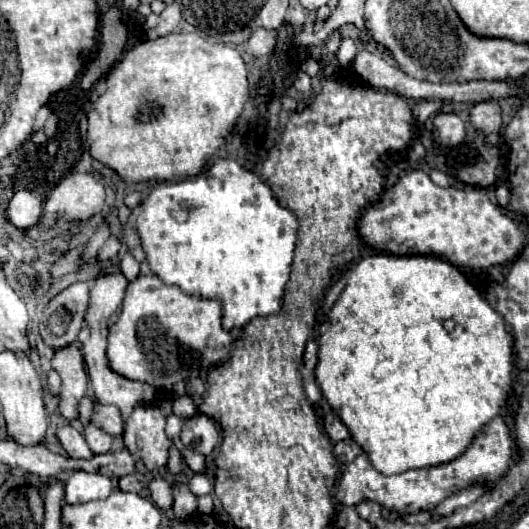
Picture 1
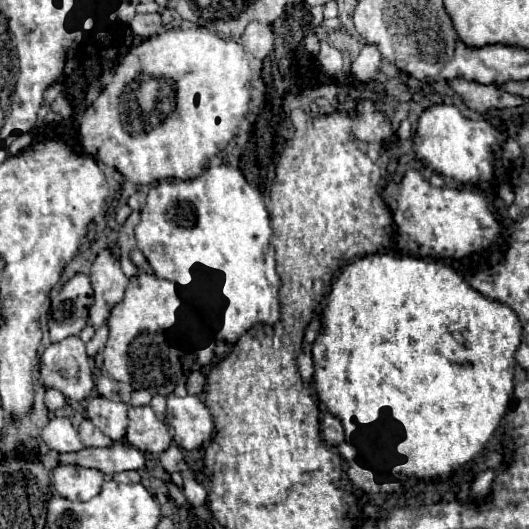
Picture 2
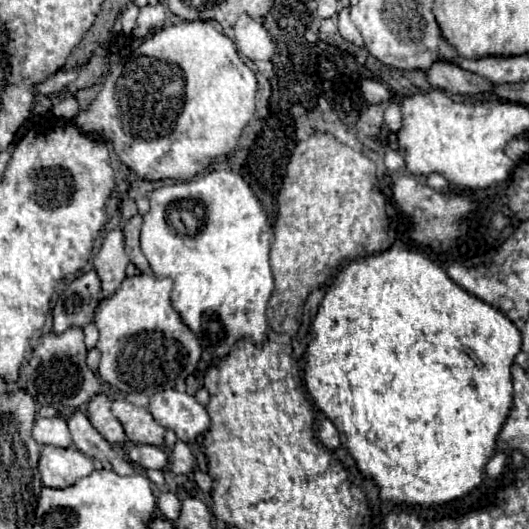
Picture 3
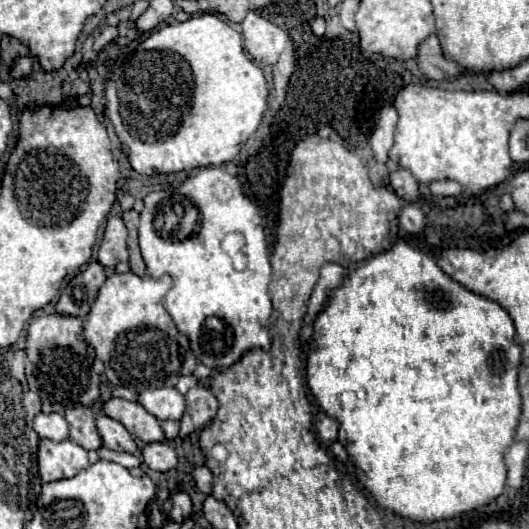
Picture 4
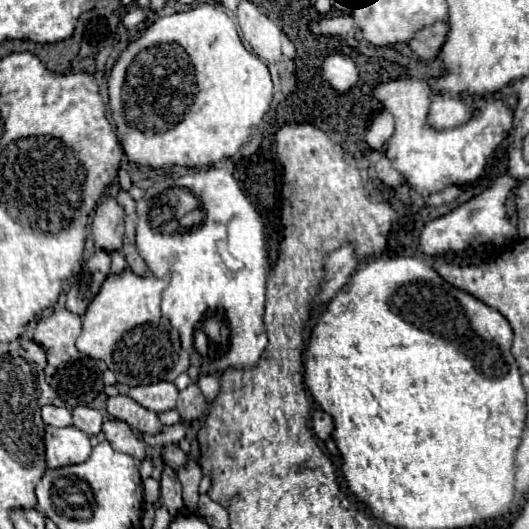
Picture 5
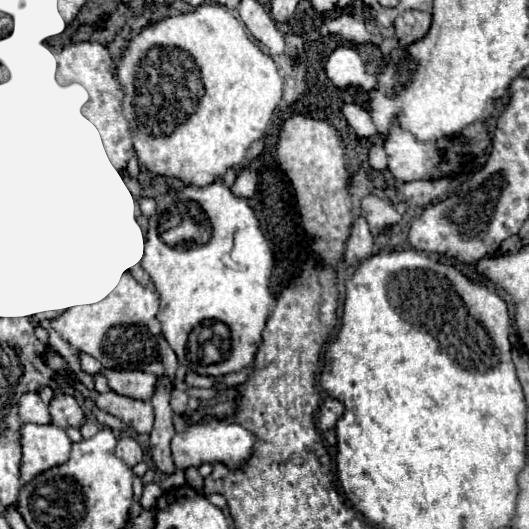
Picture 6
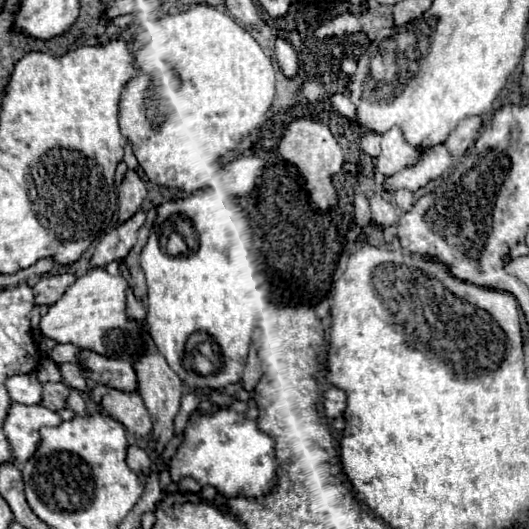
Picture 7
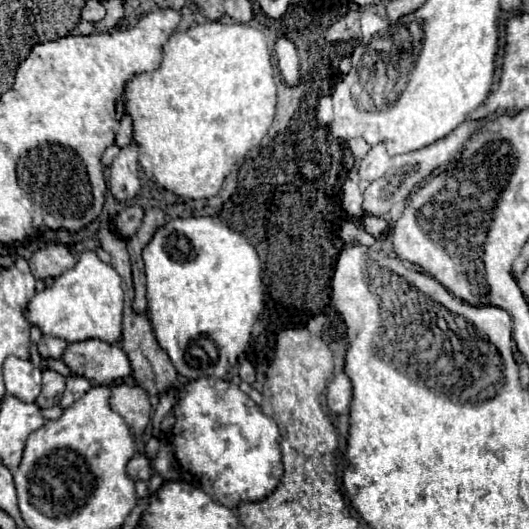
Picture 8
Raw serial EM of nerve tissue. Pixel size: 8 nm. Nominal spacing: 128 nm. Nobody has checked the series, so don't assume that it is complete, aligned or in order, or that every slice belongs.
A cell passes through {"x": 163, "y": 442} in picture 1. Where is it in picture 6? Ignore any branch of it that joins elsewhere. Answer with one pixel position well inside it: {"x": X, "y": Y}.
{"x": 139, "y": 415}

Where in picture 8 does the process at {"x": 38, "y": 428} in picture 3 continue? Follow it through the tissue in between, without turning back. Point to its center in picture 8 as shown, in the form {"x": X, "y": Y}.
{"x": 21, "y": 378}

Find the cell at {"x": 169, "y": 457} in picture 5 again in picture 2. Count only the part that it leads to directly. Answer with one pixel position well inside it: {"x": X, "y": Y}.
{"x": 120, "y": 457}

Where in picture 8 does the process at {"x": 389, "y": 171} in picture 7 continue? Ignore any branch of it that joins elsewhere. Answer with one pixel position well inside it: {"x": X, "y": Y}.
{"x": 372, "y": 166}

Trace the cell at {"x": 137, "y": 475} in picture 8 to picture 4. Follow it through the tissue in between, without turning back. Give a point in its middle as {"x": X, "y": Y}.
{"x": 114, "y": 437}

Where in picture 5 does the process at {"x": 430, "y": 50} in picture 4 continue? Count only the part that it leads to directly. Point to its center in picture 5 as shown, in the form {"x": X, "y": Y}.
{"x": 429, "y": 40}

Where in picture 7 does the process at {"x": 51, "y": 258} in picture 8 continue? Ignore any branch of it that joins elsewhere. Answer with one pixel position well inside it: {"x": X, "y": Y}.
{"x": 49, "y": 288}

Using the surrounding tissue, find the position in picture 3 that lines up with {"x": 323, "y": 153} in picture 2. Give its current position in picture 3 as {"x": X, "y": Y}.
{"x": 322, "y": 154}

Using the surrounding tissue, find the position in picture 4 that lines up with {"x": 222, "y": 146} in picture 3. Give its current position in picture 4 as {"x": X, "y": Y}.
{"x": 220, "y": 144}

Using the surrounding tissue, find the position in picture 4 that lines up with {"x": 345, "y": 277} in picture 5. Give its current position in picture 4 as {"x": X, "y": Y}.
{"x": 350, "y": 274}

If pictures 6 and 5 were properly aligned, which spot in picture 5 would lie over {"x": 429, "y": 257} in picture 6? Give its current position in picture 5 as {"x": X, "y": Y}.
{"x": 424, "y": 266}

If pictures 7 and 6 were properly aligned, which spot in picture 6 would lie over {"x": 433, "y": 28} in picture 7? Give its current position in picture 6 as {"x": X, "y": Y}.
{"x": 432, "y": 40}

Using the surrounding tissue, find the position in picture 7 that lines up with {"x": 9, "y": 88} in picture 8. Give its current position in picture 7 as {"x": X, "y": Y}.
{"x": 16, "y": 100}

